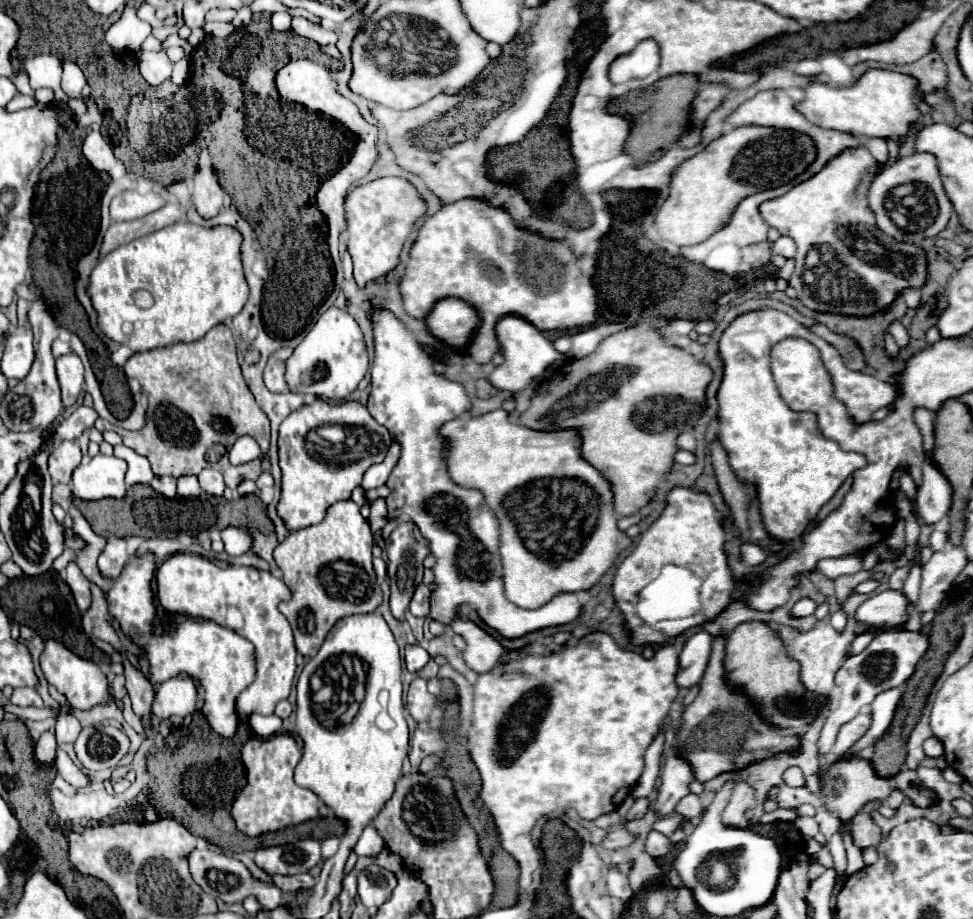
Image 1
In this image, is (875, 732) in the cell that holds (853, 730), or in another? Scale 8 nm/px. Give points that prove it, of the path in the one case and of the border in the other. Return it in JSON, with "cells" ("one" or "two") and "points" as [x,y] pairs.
{"cells":"two","points":[[843,757],[870,728],[872,718],[868,709]]}

